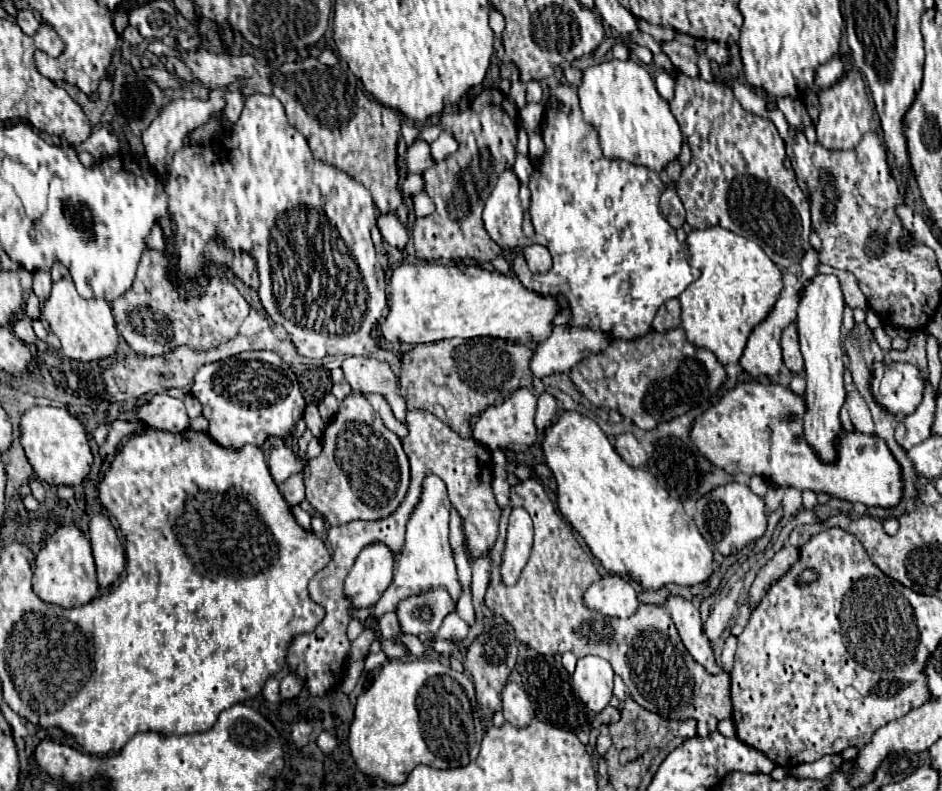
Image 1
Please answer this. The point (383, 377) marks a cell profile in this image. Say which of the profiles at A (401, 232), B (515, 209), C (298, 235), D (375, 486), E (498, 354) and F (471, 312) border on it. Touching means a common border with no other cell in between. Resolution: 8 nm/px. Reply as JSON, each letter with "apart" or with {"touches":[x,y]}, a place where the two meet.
{"A":"apart","B":"apart","C":{"touches":[359,355]},"D":{"touches":[359,392]},"E":{"touches":[402,396]},"F":"apart"}

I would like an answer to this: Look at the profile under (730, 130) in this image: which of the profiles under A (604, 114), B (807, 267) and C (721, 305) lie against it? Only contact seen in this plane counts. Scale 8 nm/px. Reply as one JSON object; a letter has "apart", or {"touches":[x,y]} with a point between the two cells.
{"A":{"touches":[677,121]},"B":{"touches":[804,255]},"C":{"touches":[746,238]}}

